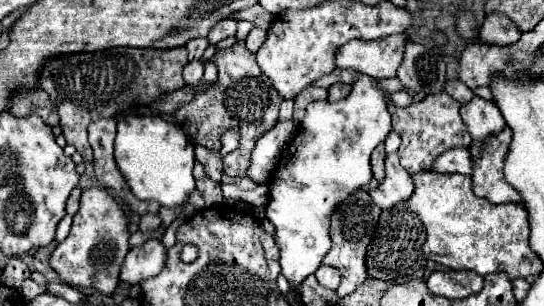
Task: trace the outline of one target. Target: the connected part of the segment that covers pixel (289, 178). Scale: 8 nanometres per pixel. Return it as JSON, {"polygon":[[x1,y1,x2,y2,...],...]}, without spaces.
{"polygon":[[356,74,352,84,352,92,348,98,340,102,312,102,306,108,306,118,300,124,298,134,292,138,294,154,288,160,280,160,270,186,268,186,268,204,266,204,266,218,274,224,276,234,274,240,280,248,280,266,282,274,288,282,300,284,308,274,314,274,316,268,322,264,322,258,332,248,330,240,330,216,338,204,342,204,352,192,360,190,372,180,370,170,370,154,372,150,388,138,392,132,390,126,390,112,388,112,388,94,404,90,398,78,374,80,368,74]]}

